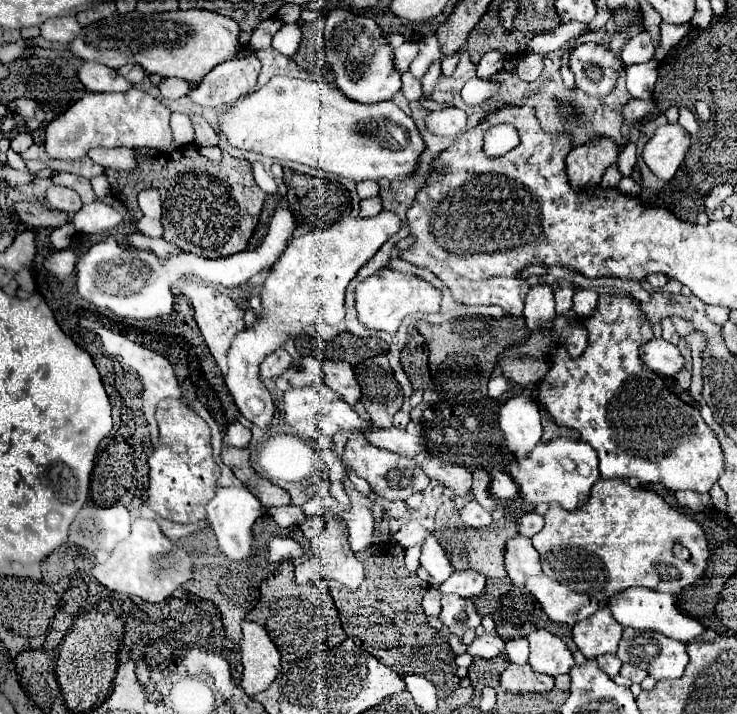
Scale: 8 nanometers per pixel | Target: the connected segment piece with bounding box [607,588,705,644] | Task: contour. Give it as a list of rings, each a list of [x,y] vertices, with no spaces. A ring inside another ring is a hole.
[[[649,588],[621,590],[619,594],[615,594],[607,600],[607,608],[611,610],[613,618],[621,626],[631,626],[631,628],[637,628],[637,630],[653,630],[653,632],[665,634],[669,638],[675,638],[675,640],[681,640],[681,642],[687,642],[687,644],[693,642],[697,636],[701,636],[701,632],[705,630],[697,620],[683,616],[677,610],[675,596],[661,594],[661,592],[655,592],[655,590],[649,590]]]

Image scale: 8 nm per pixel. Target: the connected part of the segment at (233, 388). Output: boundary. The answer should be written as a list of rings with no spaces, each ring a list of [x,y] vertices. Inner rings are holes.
[[[381,212],[373,218],[343,218],[337,224],[332,224],[327,228],[315,228],[303,234],[303,236],[293,236],[289,240],[289,246],[281,254],[281,258],[273,264],[263,288],[261,288],[261,306],[263,312],[259,312],[257,322],[253,328],[245,328],[233,338],[233,344],[227,352],[227,364],[229,370],[225,374],[225,384],[239,408],[239,412],[259,428],[267,428],[273,420],[275,414],[275,404],[265,388],[265,384],[259,380],[259,364],[265,360],[265,356],[273,354],[275,350],[283,348],[287,340],[293,340],[301,334],[315,336],[319,332],[321,324],[339,324],[345,316],[343,308],[343,296],[347,284],[353,280],[357,270],[375,256],[375,252],[381,248],[381,244],[391,238],[393,234],[399,232],[401,220],[393,212]]]

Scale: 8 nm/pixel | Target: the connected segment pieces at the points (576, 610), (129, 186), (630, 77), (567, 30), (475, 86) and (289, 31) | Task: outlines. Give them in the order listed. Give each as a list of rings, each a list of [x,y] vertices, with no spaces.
[[[531,576],[527,578],[525,588],[543,604],[545,614],[553,622],[573,626],[575,622],[595,614],[599,608],[599,602],[593,596],[573,592],[549,576]]]
[[[181,146],[179,150],[171,154],[159,154],[155,158],[139,156],[139,162],[133,170],[127,170],[127,172],[107,170],[107,178],[111,182],[111,194],[133,214],[135,220],[139,220],[141,216],[137,206],[137,194],[145,188],[157,188],[161,192],[161,202],[163,202],[163,228],[165,228],[163,238],[179,246],[181,250],[203,256],[203,258],[225,258],[225,256],[243,252],[259,222],[259,214],[265,200],[265,192],[255,184],[253,166],[247,160],[239,160],[229,154],[223,154],[223,160],[215,164],[207,160],[205,156],[201,156],[199,148],[195,146]]]
[[[649,60],[627,66],[626,87],[634,99],[649,100],[653,96],[653,86],[657,82],[657,62]]]
[[[565,22],[565,24],[559,24],[551,32],[533,36],[529,40],[529,52],[541,54],[541,56],[545,56],[549,52],[555,52],[555,50],[563,48],[571,38],[577,38],[583,32],[583,28],[585,28],[585,24],[581,24],[581,22]]]
[[[473,78],[473,80],[469,80],[469,86],[465,86],[463,100],[467,104],[481,104],[483,100],[491,98],[497,90],[499,90],[499,86],[495,82],[487,82],[487,80],[481,80],[481,78]]]
[[[283,24],[283,28],[273,36],[273,48],[285,56],[293,56],[301,42],[301,30],[297,24]]]

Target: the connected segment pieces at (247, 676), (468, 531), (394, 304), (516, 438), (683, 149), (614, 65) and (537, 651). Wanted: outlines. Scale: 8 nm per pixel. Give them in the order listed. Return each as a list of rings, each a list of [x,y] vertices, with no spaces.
[[[249,620],[243,622],[241,662],[245,668],[241,688],[249,696],[267,690],[281,670],[281,654],[267,636],[265,628]]]
[[[445,502],[439,506],[437,512],[437,526],[435,526],[435,536],[445,550],[447,558],[451,560],[455,570],[479,570],[485,578],[505,578],[505,566],[503,566],[503,554],[505,554],[505,542],[513,536],[517,536],[517,528],[509,520],[499,520],[491,522],[485,528],[467,528],[459,516],[459,510],[455,502]]]
[[[379,270],[373,276],[365,278],[355,288],[355,308],[359,322],[369,330],[383,330],[383,332],[397,332],[401,320],[413,312],[439,312],[441,292],[435,290],[429,282],[421,280],[419,276],[393,272],[393,270]]]
[[[511,398],[499,410],[499,426],[505,432],[505,442],[517,458],[529,456],[541,440],[543,426],[539,408],[531,398]]]
[[[681,124],[659,126],[643,148],[643,160],[655,176],[671,180],[689,150],[689,142],[691,136]]]
[[[585,42],[571,50],[569,68],[575,74],[577,88],[591,96],[607,96],[615,86],[621,62],[613,52],[595,42]]]
[[[535,630],[533,634],[529,634],[529,648],[529,666],[535,672],[559,676],[567,674],[575,664],[567,644],[547,630]]]

